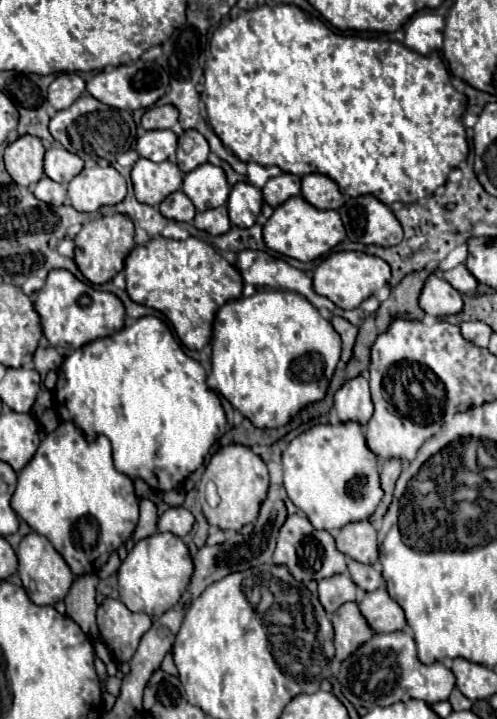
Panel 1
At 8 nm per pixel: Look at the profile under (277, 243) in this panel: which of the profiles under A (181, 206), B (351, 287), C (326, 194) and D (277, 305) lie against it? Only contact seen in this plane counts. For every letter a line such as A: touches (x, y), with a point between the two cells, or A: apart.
A: apart
B: touches (328, 253)
C: touches (315, 206)
D: apart

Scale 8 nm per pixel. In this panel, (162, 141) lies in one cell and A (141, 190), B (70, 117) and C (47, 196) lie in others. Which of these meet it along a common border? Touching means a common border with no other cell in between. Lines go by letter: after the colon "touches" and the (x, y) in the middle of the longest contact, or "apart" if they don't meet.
A: touches (157, 162)
B: touches (136, 140)
C: apart

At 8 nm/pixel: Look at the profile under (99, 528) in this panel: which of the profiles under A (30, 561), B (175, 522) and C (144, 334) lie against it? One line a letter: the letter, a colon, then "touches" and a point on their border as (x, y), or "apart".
A: touches (56, 551)
B: apart
C: touches (122, 472)

